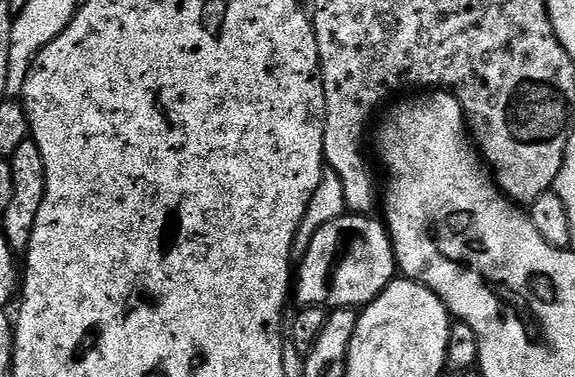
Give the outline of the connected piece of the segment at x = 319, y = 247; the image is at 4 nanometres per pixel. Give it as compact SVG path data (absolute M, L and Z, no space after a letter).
M345 215L326 223L299 258L294 297L304 307L356 309L370 304L394 280L398 270L392 237L383 220L372 215Z

